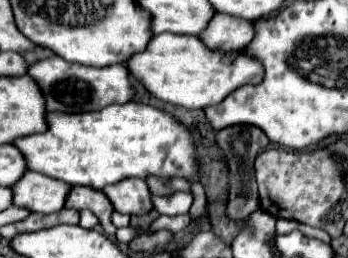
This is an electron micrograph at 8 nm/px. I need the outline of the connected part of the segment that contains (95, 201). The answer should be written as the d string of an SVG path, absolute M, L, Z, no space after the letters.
M72 187L66 207L76 209L76 211L84 211L90 209L102 223L104 231L108 235L114 235L116 227L112 223L112 213L114 213L114 205L110 203L110 199L98 191L98 189L88 189L88 187Z

